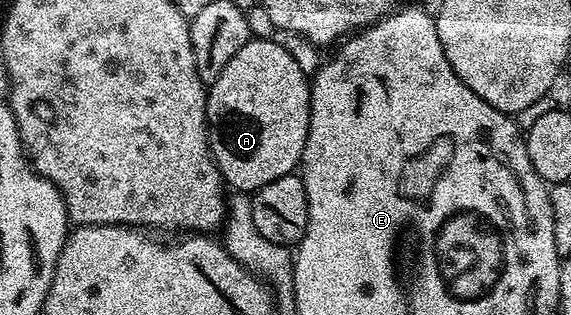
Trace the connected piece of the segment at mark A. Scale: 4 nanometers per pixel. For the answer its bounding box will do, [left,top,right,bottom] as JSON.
[206,38,310,194]

